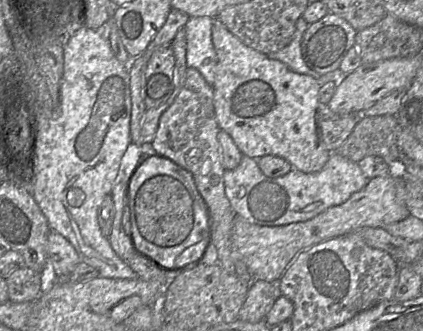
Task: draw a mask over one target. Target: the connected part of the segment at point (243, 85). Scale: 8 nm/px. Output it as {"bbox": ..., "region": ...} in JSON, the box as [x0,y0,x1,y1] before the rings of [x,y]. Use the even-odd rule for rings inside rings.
{"bbox":[212,18,331,173],"region":[[[215,18],[212,42],[217,56],[215,80],[212,85],[213,103],[219,128],[230,135],[245,156],[259,159],[272,155],[285,159],[292,168],[303,173],[320,171],[331,152],[326,149],[320,132],[320,120],[326,106],[322,106],[319,101],[319,82],[312,76],[295,73],[282,62],[246,46]]]}

